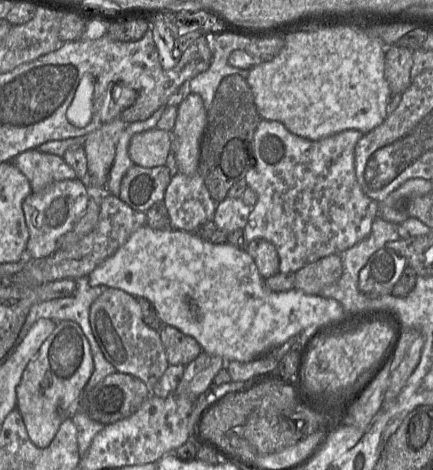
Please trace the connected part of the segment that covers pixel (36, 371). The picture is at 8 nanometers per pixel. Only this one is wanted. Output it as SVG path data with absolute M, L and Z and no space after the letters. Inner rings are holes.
M74 321L56 322L55 329L44 341L37 355L25 368L16 389L17 410L21 413L30 440L39 448L50 445L62 422L80 410L80 398L93 373L94 362L89 342L81 327Z

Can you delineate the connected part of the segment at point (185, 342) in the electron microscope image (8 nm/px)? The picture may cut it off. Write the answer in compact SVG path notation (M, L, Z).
M164 325L159 333L170 365L186 366L202 352L194 338L171 325Z

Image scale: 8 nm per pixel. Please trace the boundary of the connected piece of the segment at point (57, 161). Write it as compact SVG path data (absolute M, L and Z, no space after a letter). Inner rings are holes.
M27 150L17 155L12 162L29 180L33 193L39 193L51 184L77 178L74 169L57 155Z

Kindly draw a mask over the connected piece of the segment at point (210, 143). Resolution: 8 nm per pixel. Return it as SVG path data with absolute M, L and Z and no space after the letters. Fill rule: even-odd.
M241 75L225 77L207 110L207 123L200 143L199 172L217 203L228 197L230 188L256 164L254 135L262 117L254 102L253 92Z

